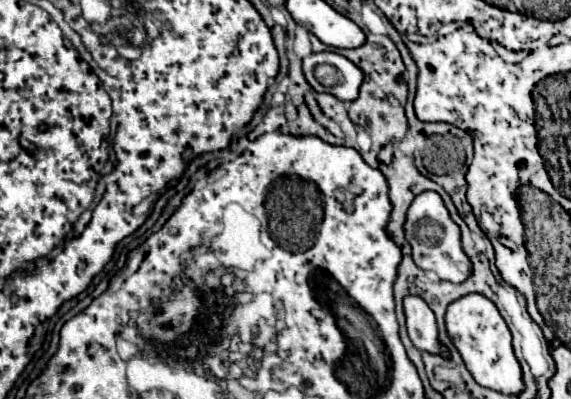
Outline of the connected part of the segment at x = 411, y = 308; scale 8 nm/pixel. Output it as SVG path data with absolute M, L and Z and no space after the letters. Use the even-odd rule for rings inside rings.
M412 296L412 298L404 298L404 310L406 310L406 326L412 344L422 352L450 358L448 348L438 340L436 318L432 310L428 310L428 304L422 298Z

